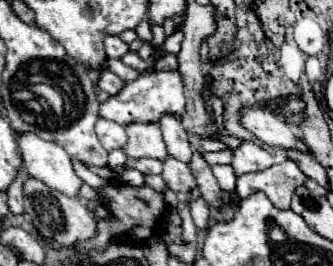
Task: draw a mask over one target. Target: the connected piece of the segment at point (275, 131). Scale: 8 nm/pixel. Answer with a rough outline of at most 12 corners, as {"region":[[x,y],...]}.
{"region":[[260,107],[240,111],[240,125],[262,143],[296,147],[296,129]]}

